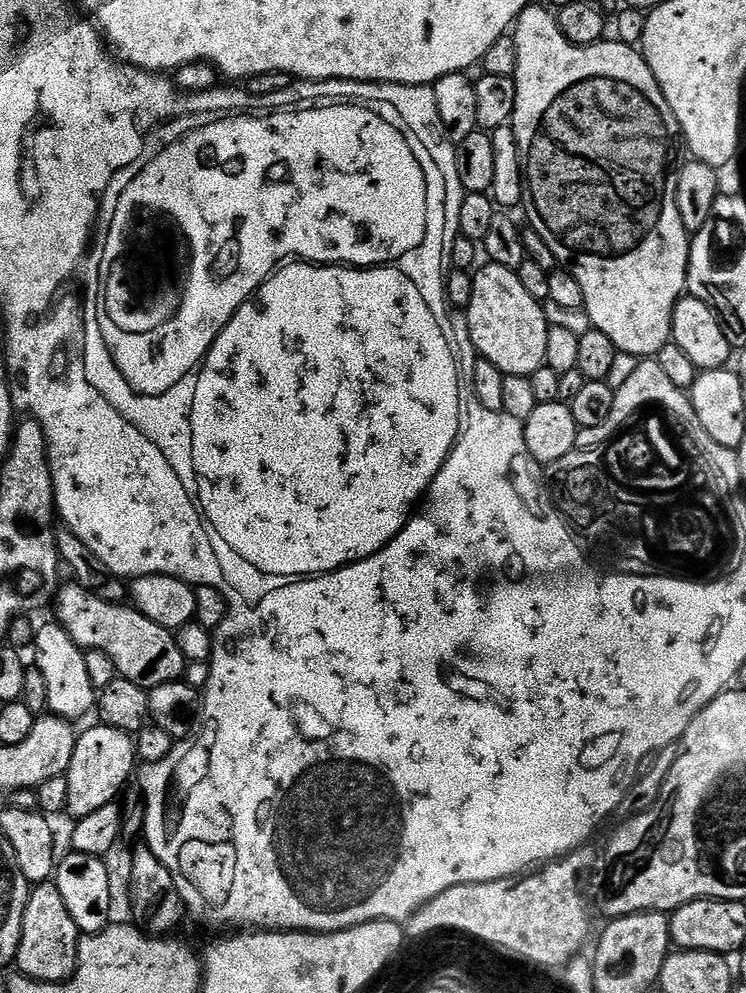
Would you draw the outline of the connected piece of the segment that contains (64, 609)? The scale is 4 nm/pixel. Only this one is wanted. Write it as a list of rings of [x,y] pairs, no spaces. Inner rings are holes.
[[[71,582],[63,583],[54,600],[56,608],[55,619],[59,623],[74,622],[70,624],[67,632],[74,638],[77,645],[82,649],[92,649],[95,644],[102,644],[102,649],[106,648],[106,655],[113,660],[117,675],[124,680],[130,681],[132,678],[146,678],[146,680],[135,680],[134,684],[140,688],[154,689],[159,684],[171,684],[179,681],[184,672],[186,659],[183,650],[180,648],[179,639],[167,627],[162,631],[156,632],[159,625],[155,624],[152,628],[136,628],[136,614],[127,611],[124,614],[118,612],[118,605],[112,604],[107,600],[98,599],[92,595],[85,585]],[[84,616],[88,618],[86,624],[94,626],[94,630],[84,630]]]

